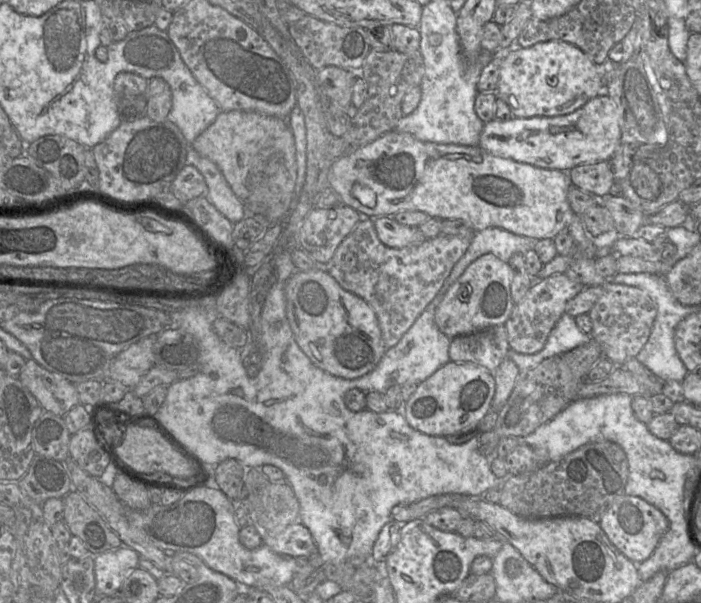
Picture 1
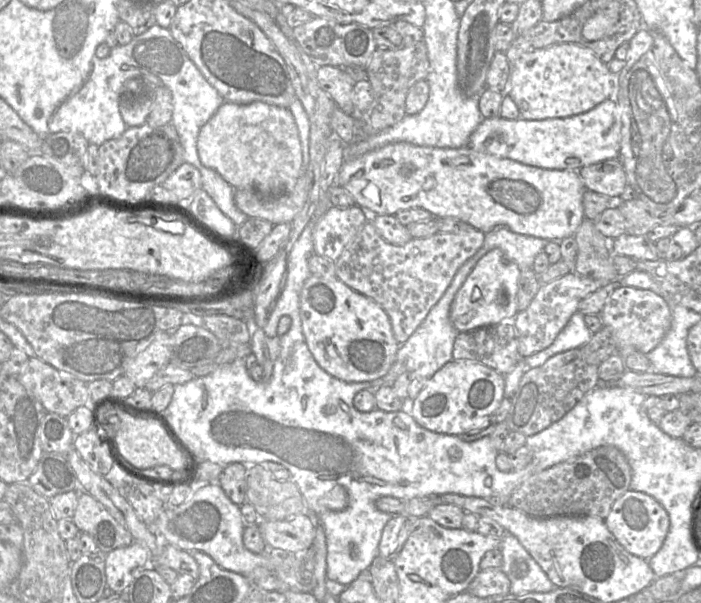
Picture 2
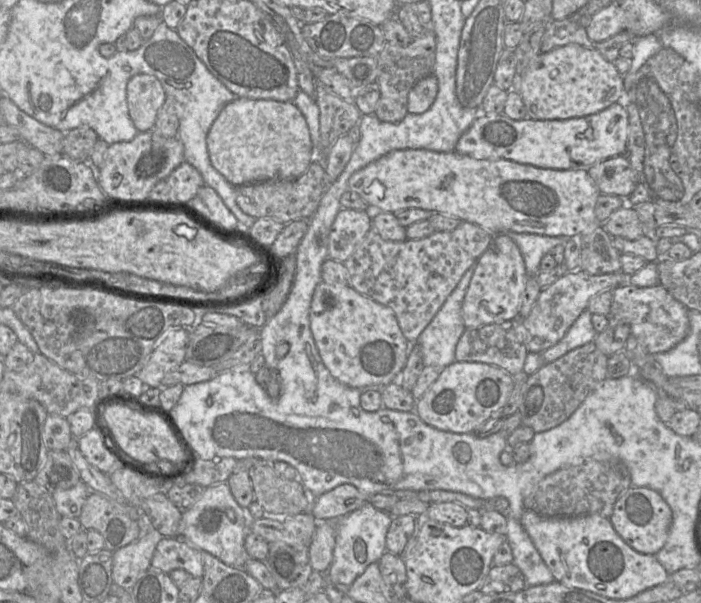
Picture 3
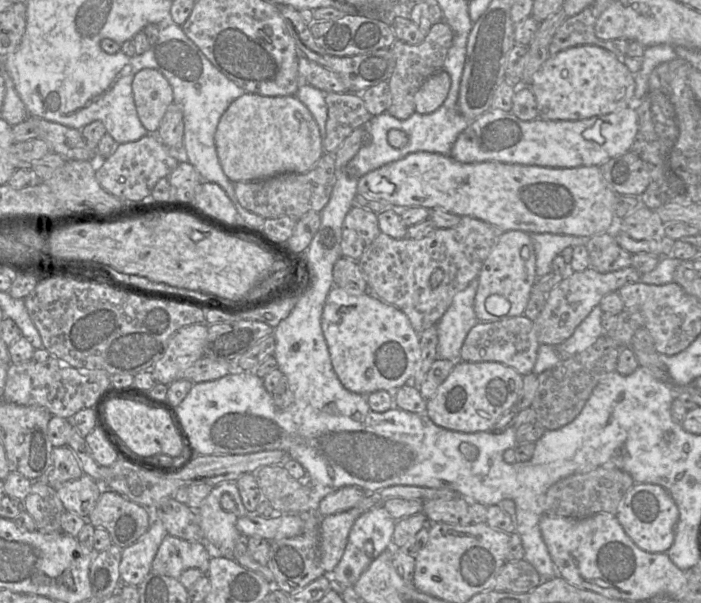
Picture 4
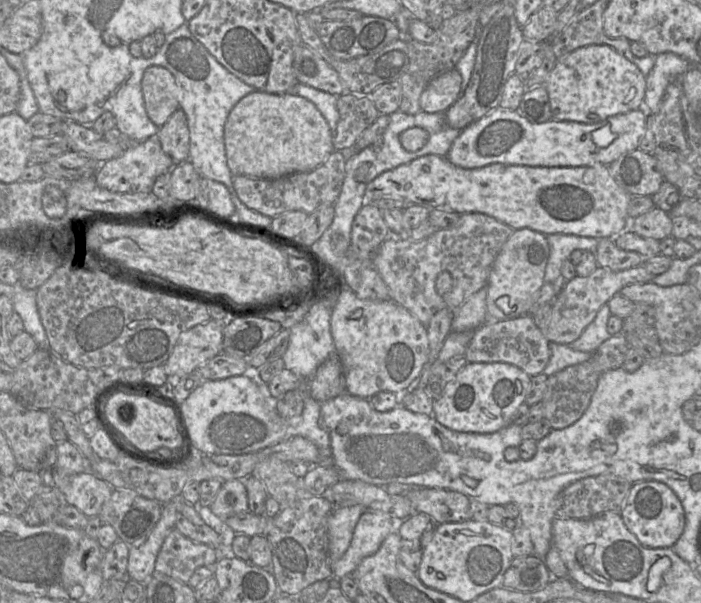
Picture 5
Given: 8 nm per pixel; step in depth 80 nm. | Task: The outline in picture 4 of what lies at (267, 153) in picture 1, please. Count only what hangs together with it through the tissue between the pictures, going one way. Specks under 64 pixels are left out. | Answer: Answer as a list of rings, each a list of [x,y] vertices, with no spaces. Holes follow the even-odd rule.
[[[245,93],[235,99],[221,116],[214,140],[221,167],[233,183],[306,173],[324,154],[319,126],[295,95]]]

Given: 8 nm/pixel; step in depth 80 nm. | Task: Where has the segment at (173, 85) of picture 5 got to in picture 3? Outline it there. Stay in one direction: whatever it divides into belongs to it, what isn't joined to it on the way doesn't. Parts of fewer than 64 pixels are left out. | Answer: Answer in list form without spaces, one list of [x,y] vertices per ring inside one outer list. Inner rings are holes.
[[[137,74],[131,77],[126,87],[129,116],[138,130],[153,130],[158,110],[166,100],[160,80],[154,75]]]

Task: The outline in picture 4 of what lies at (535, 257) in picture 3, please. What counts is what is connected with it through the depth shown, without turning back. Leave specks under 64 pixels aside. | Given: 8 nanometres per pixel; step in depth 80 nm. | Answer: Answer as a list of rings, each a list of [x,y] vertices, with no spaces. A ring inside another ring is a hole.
[[[529,233],[536,251],[536,273],[538,277],[552,271],[552,261],[566,247],[587,243],[590,237],[552,233]]]

